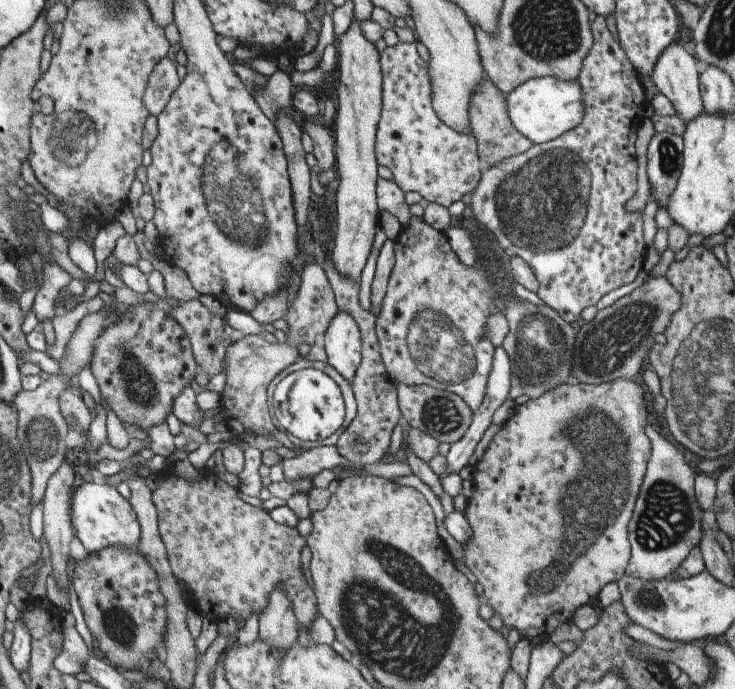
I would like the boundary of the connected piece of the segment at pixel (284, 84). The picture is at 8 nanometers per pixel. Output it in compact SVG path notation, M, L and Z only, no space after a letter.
M278 68L274 74L269 76L268 82L262 86L258 86L252 96L255 98L256 104L266 114L266 118L270 119L272 124L276 124L276 114L280 110L292 109L292 81L291 74Z

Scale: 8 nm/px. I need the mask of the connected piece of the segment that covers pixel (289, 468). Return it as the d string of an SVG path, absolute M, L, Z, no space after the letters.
M321 446L292 459L283 459L282 468L285 480L300 476L314 476L324 469L334 469L342 464L343 456L335 446Z

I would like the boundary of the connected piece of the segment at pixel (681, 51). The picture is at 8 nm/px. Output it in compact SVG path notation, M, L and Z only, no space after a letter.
M676 40L658 56L654 70L652 70L651 78L656 84L657 90L672 102L676 115L682 118L685 123L705 112L699 86L700 71L701 68L696 59L680 41Z

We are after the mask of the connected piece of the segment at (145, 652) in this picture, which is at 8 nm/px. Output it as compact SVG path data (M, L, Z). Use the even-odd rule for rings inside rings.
M110 546L102 552L89 552L84 560L74 562L72 584L78 596L84 620L93 638L96 638L104 656L122 672L126 670L139 670L145 668L148 662L156 655L163 654L162 642L166 634L166 598L160 592L156 572L146 558L140 554L139 549Z

